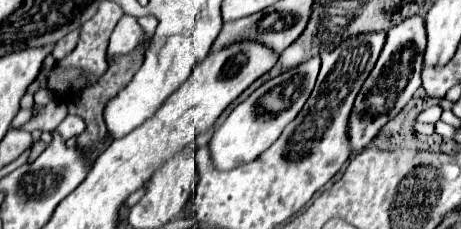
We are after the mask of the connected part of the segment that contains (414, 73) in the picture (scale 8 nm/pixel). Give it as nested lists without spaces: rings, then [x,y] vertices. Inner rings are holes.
[[[410,16],[388,30],[388,38],[384,50],[366,78],[360,94],[356,96],[352,114],[350,114],[350,144],[352,150],[360,152],[368,146],[368,142],[380,132],[380,128],[394,118],[412,98],[412,94],[420,88],[420,72],[426,50],[426,28],[422,16]]]

